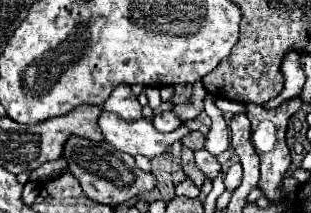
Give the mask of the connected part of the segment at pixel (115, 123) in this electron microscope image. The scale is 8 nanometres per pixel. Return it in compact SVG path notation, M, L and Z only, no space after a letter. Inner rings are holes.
M104 111L98 119L100 129L104 133L104 139L116 147L118 151L130 153L130 155L144 155L148 159L160 157L162 153L168 151L168 147L188 135L188 127L180 125L172 133L160 133L154 129L150 119L136 119L136 121L126 121L116 113Z

